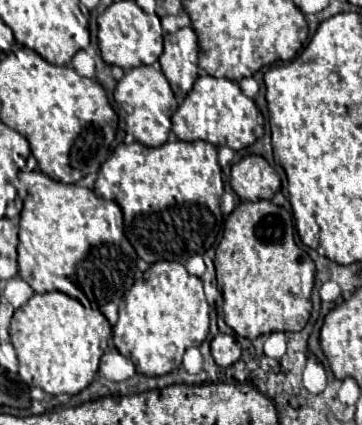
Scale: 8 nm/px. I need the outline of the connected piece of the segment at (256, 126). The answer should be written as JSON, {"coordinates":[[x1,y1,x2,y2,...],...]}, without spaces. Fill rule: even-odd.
{"coordinates":[[203,75,195,81,183,105,171,115,173,133,181,141,209,141,215,147,231,147,233,151,253,145,263,137,263,117,253,99,245,97,239,83,231,79,217,79]]}

